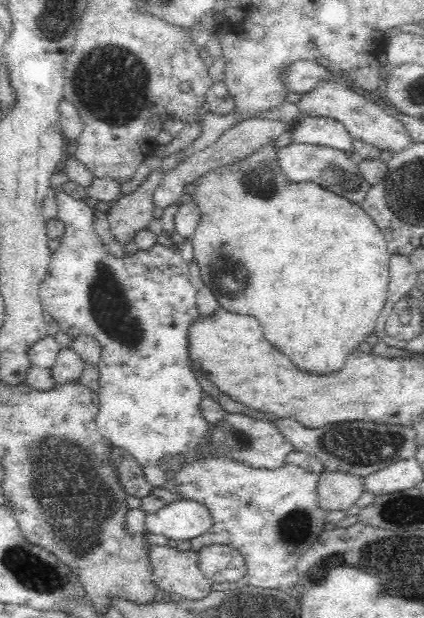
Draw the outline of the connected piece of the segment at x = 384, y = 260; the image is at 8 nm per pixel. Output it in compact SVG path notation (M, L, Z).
M277 135L269 137L268 143L243 158L233 160L231 164L209 169L200 174L191 184L195 185L191 202L195 203L200 214L199 224L192 235L194 259L200 269L200 276L214 298L219 300L223 310L235 312L239 315L251 315L256 317L263 326L267 339L291 358L291 361L309 371L327 373L339 369L347 357L347 351L358 347L359 341L363 341L368 334L373 332L378 315L383 309L388 284L390 279L390 257L388 241L375 224L375 221L367 215L359 203L355 203L327 188L319 186L313 180L295 182L285 174L283 164L279 160L281 148L277 147Z

